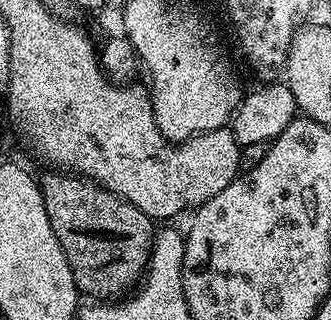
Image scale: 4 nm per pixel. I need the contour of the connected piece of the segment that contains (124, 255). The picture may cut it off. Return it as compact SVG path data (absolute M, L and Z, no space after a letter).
M69 172L50 173L54 174L40 178L44 208L52 220L52 232L68 256L79 291L91 294L94 300L118 300L129 295L149 265L156 236L153 219L96 182Z

